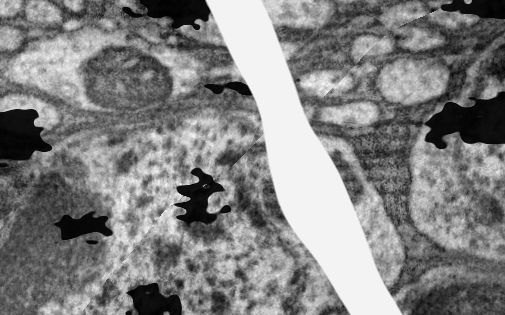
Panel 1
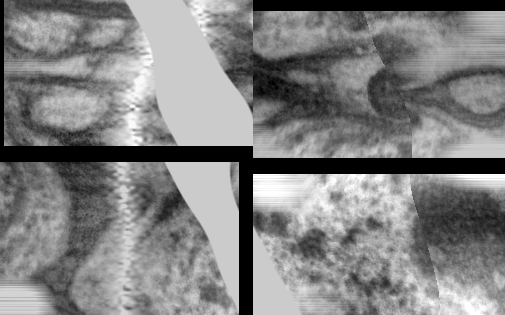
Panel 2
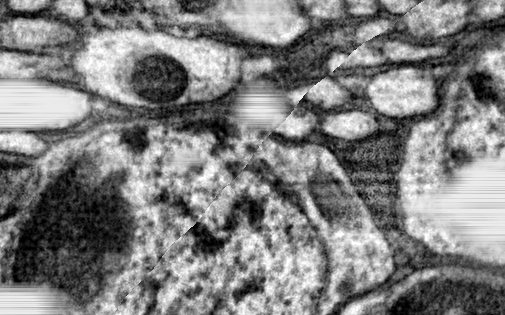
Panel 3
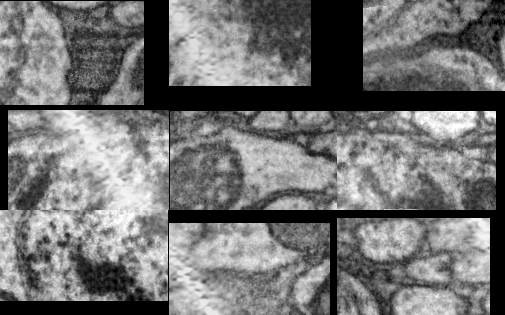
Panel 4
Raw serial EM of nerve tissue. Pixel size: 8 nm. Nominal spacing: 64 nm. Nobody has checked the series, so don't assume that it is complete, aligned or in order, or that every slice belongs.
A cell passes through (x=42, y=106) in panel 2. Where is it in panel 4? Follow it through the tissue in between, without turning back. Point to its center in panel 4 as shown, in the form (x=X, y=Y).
(x=423, y=309)

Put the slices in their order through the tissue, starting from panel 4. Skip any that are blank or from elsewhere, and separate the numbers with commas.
4, 1, 2, 3

